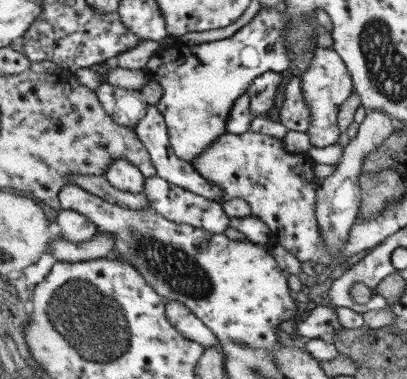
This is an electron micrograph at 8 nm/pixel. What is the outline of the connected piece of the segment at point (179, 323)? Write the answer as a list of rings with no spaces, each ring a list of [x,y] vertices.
[[[171,301],[165,305],[165,317],[171,323],[171,327],[177,329],[177,333],[181,333],[185,339],[195,341],[199,345],[203,345],[205,349],[219,349],[223,347],[221,341],[213,335],[213,331],[199,321],[185,305]]]

